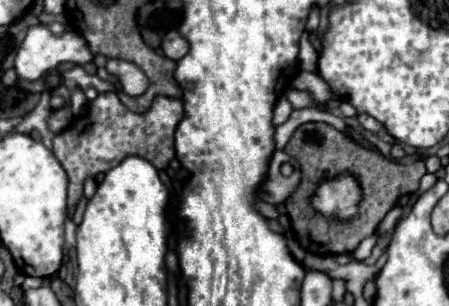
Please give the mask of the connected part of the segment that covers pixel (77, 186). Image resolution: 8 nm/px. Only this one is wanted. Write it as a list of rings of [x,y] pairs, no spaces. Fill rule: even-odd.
[[[116,92],[98,94],[94,102],[88,104],[88,110],[74,118],[74,122],[52,140],[52,152],[64,166],[70,178],[68,186],[68,212],[70,216],[76,210],[78,200],[82,198],[84,180],[88,176],[96,176],[100,172],[106,172],[114,166],[118,166],[126,156],[140,156],[152,162],[156,170],[162,170],[170,164],[170,160],[176,156],[174,150],[174,132],[180,120],[184,118],[184,102],[180,98],[166,98],[158,96],[152,102],[152,108],[144,114],[130,112],[116,96]],[[168,130],[170,130],[170,142],[168,142]]]

